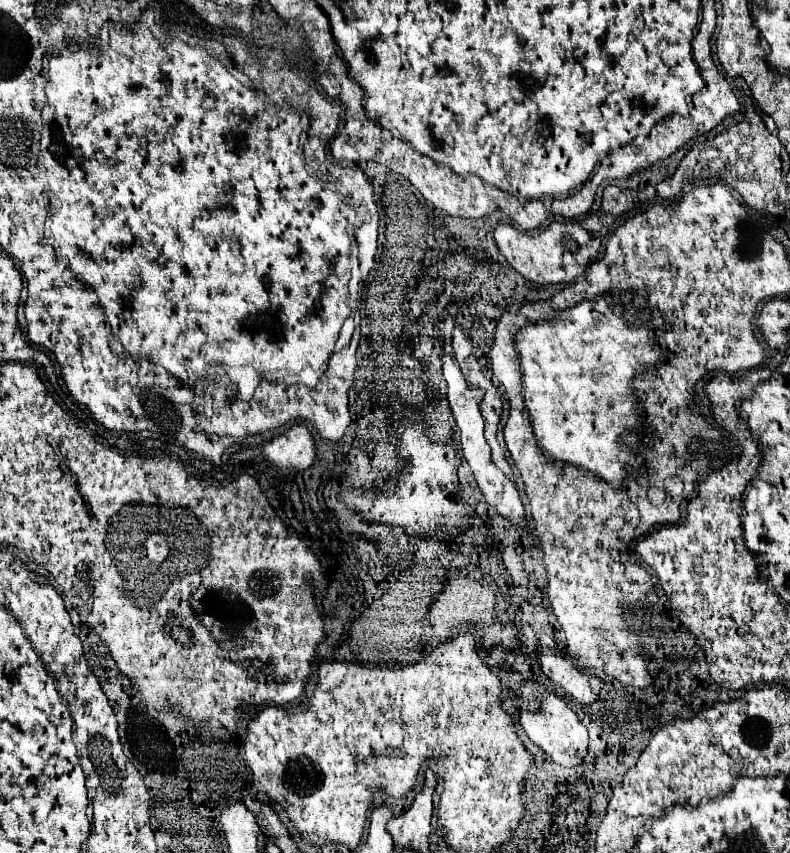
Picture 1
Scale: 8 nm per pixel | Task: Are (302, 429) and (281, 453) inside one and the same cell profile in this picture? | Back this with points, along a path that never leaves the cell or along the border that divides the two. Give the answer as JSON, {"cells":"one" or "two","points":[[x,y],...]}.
{"cells":"one","points":[[297,446]]}

